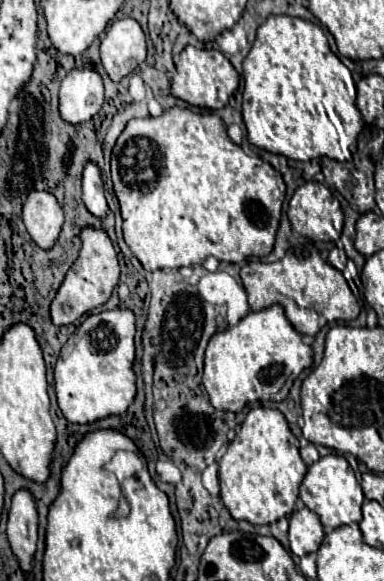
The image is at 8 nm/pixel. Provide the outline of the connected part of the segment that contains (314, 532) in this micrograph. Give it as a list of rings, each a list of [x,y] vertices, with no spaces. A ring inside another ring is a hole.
[[[309,508],[297,510],[289,518],[289,548],[295,556],[317,552],[323,542],[323,526],[319,516]]]

